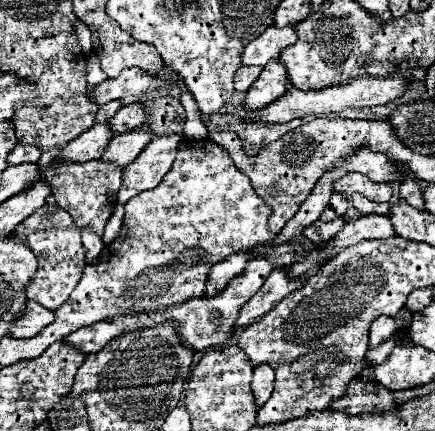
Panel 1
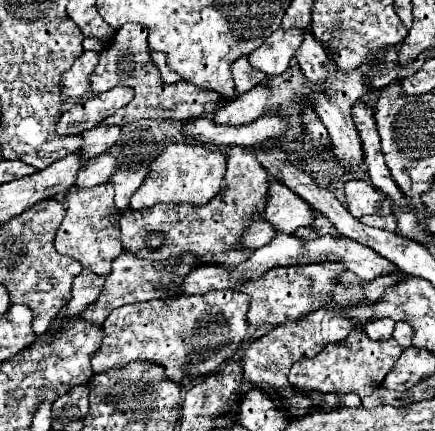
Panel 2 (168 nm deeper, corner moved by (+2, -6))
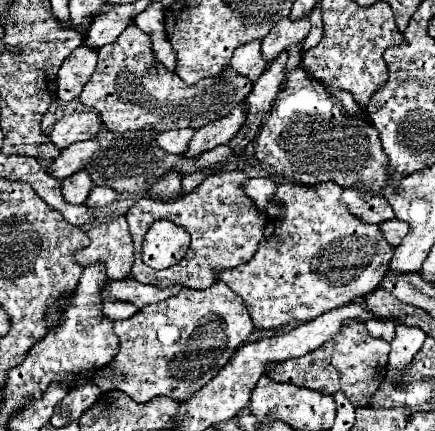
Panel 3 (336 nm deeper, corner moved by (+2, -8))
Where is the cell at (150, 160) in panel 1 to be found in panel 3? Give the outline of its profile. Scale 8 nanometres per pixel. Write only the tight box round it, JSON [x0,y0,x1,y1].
[84,186,120,208]

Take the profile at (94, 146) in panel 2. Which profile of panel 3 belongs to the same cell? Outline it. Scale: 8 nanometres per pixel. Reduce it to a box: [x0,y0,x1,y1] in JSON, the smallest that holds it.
[50,138,100,178]

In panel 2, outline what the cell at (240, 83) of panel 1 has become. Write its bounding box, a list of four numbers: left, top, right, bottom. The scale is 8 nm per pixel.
[232,58,266,94]

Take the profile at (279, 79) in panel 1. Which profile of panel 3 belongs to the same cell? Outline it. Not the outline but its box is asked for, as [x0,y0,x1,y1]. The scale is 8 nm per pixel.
[184,102,246,156]

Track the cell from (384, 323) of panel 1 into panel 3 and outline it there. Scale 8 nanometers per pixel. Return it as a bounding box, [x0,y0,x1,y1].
[366,320,394,342]

